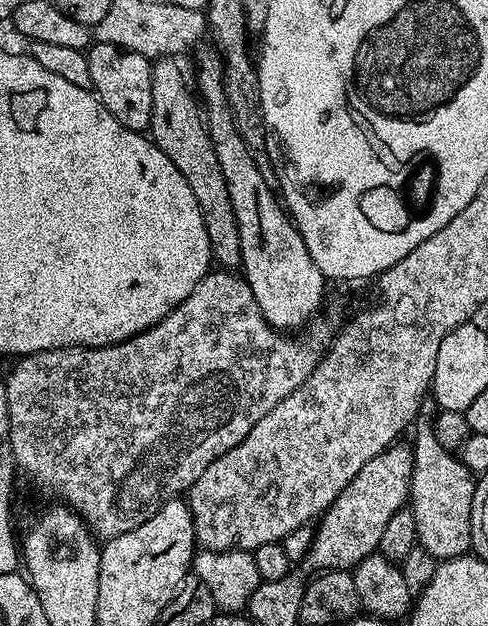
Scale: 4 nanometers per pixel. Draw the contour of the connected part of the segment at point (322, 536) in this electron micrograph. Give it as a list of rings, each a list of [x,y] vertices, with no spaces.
[[[391,445],[381,451],[332,501],[332,505],[317,522],[314,540],[310,546],[308,563],[324,571],[350,571],[360,561],[375,554],[380,536],[392,518],[392,513],[403,510],[410,497],[410,482],[414,468],[414,452],[409,446]]]

